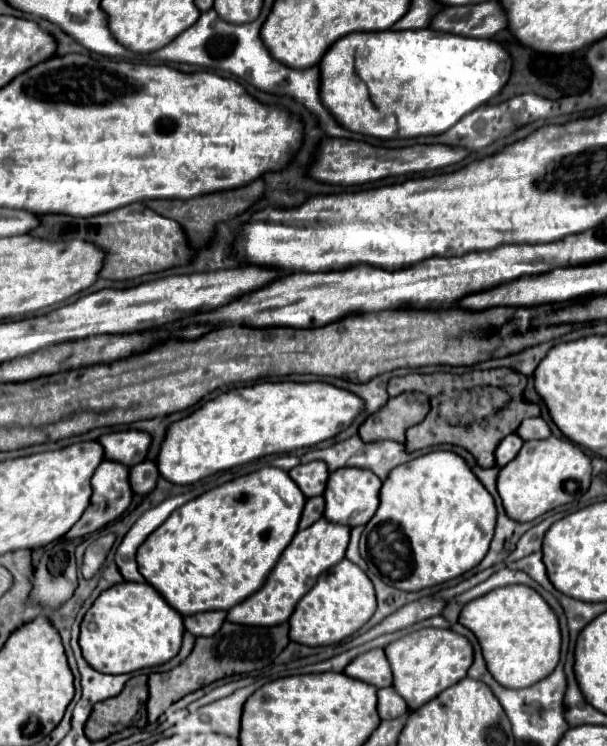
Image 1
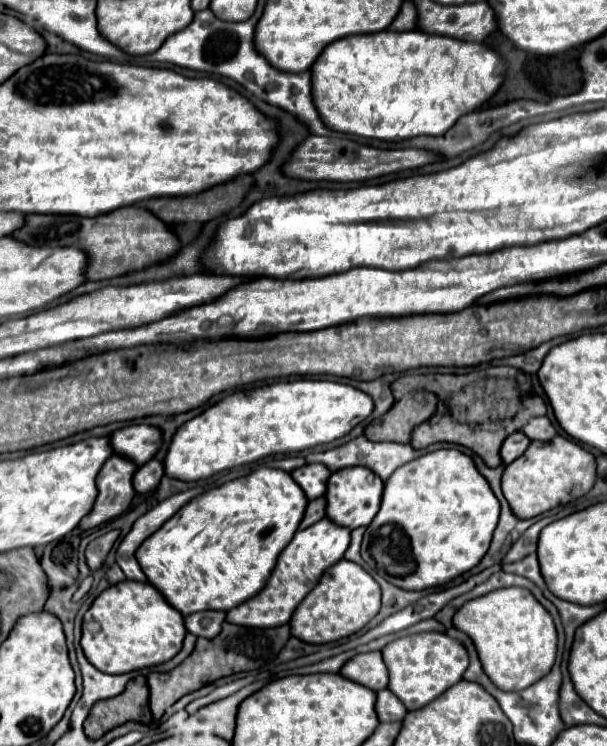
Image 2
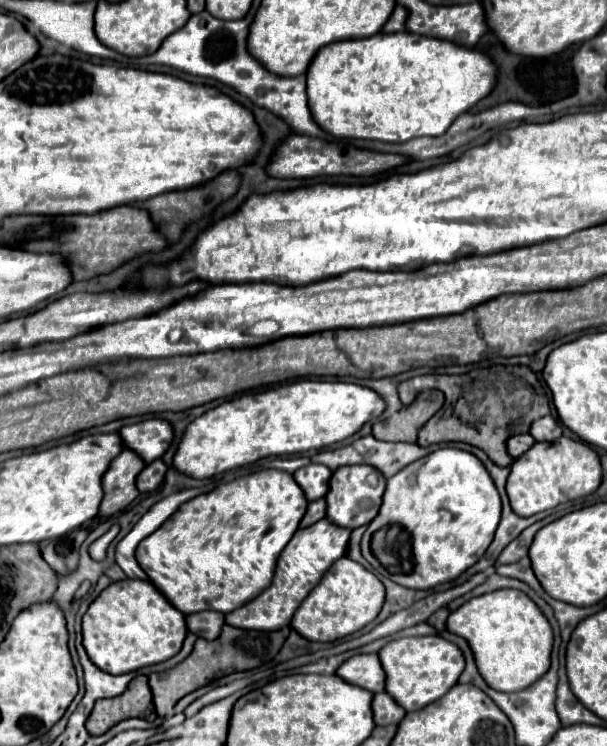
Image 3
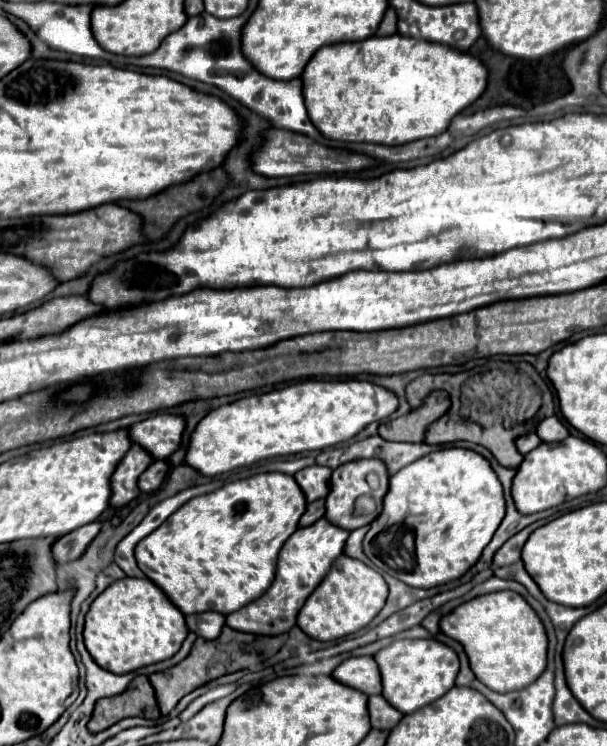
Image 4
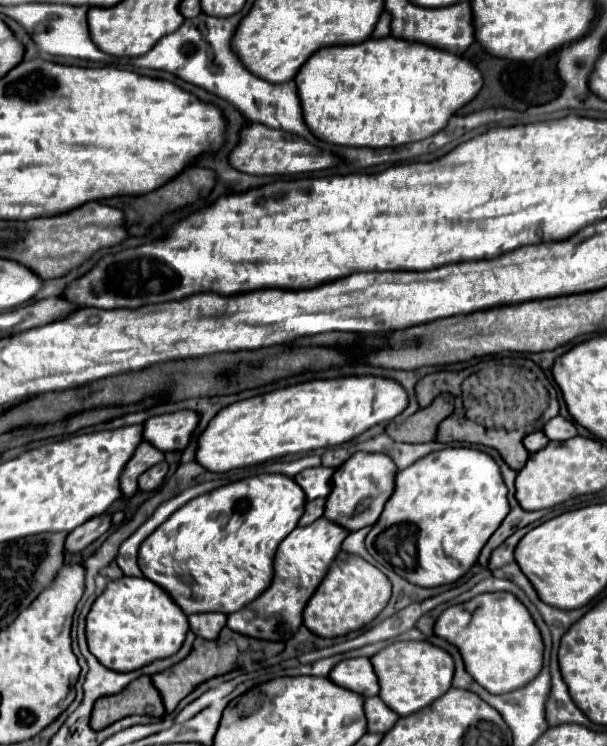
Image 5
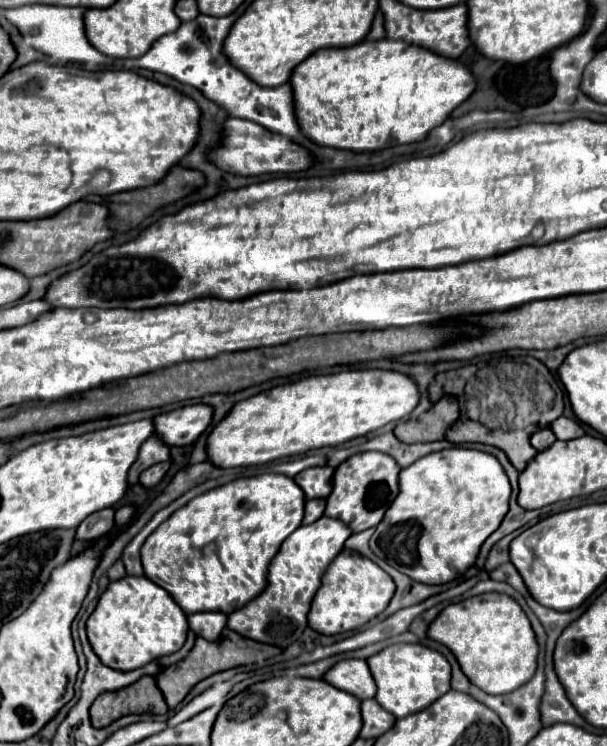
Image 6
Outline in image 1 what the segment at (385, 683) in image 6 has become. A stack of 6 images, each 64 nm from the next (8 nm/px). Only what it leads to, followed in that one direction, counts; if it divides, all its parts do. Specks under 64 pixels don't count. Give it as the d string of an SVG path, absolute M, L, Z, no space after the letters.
M422 628L388 644L386 656L392 666L396 692L406 700L410 710L416 710L466 676L474 662L474 648L468 638L448 628Z

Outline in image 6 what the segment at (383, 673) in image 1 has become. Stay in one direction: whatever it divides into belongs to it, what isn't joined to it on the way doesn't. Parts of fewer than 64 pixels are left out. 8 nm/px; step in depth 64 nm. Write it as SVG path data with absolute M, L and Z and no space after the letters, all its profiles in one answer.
M360 658L340 660L324 674L324 680L344 692L354 694L360 700L376 696L376 690L378 690L366 660L360 660Z

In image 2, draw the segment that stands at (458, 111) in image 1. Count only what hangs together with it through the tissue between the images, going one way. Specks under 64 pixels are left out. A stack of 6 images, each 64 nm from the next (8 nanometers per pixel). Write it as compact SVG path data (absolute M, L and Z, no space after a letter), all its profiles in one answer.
M382 30L380 34L354 34L332 42L328 48L324 48L320 58L312 66L312 74L314 102L322 120L330 128L378 140L406 140L422 134L444 134L462 114L468 114L482 102L486 102L504 82L506 62L484 42L432 36L418 30Z

